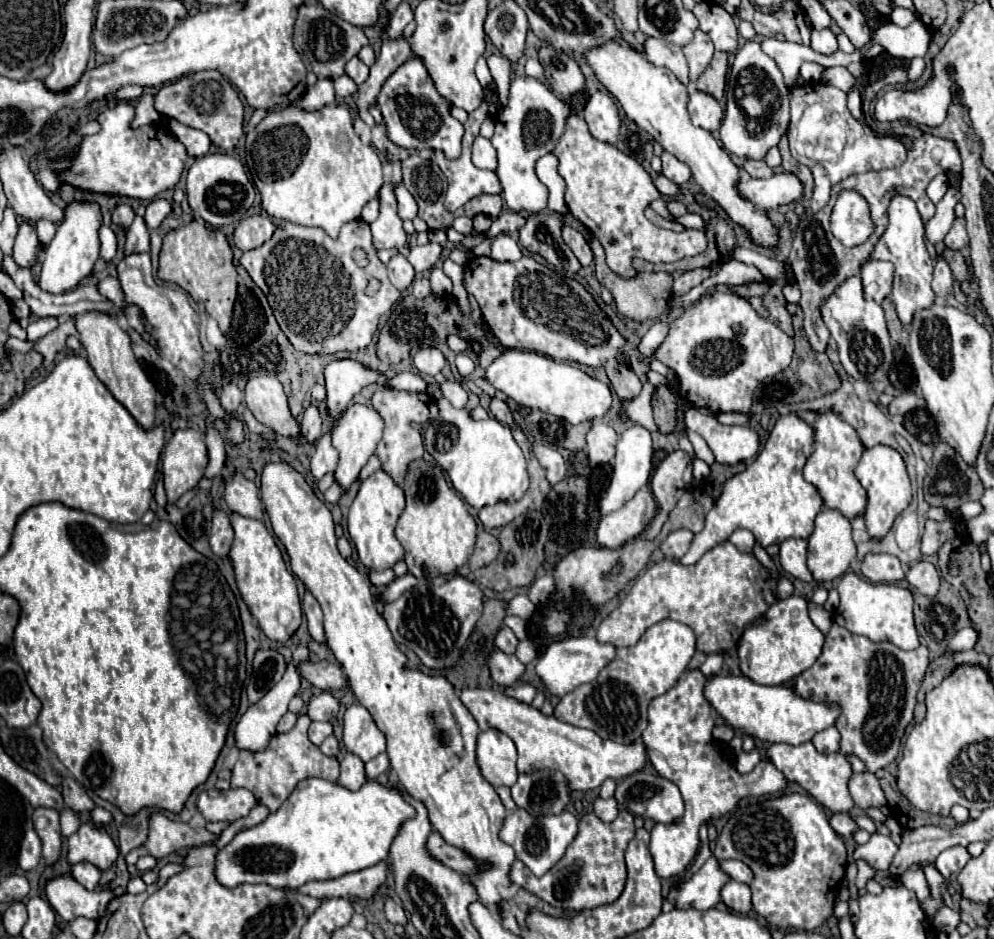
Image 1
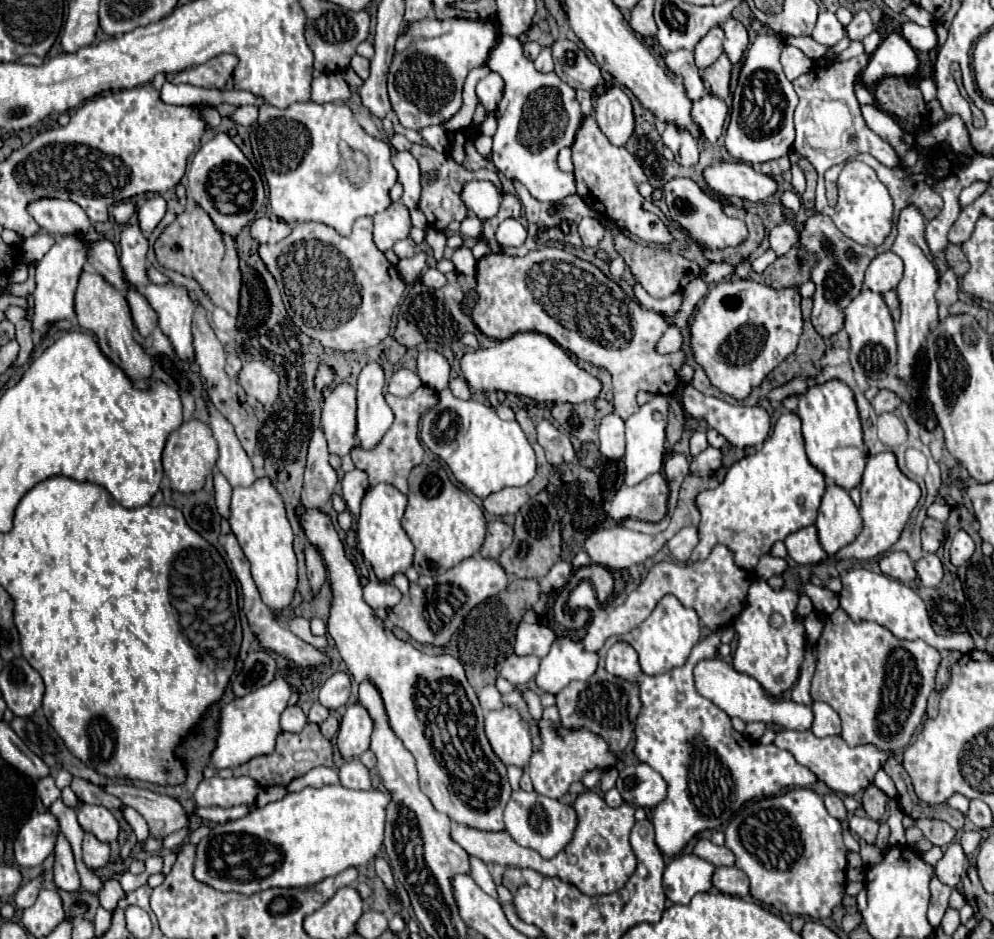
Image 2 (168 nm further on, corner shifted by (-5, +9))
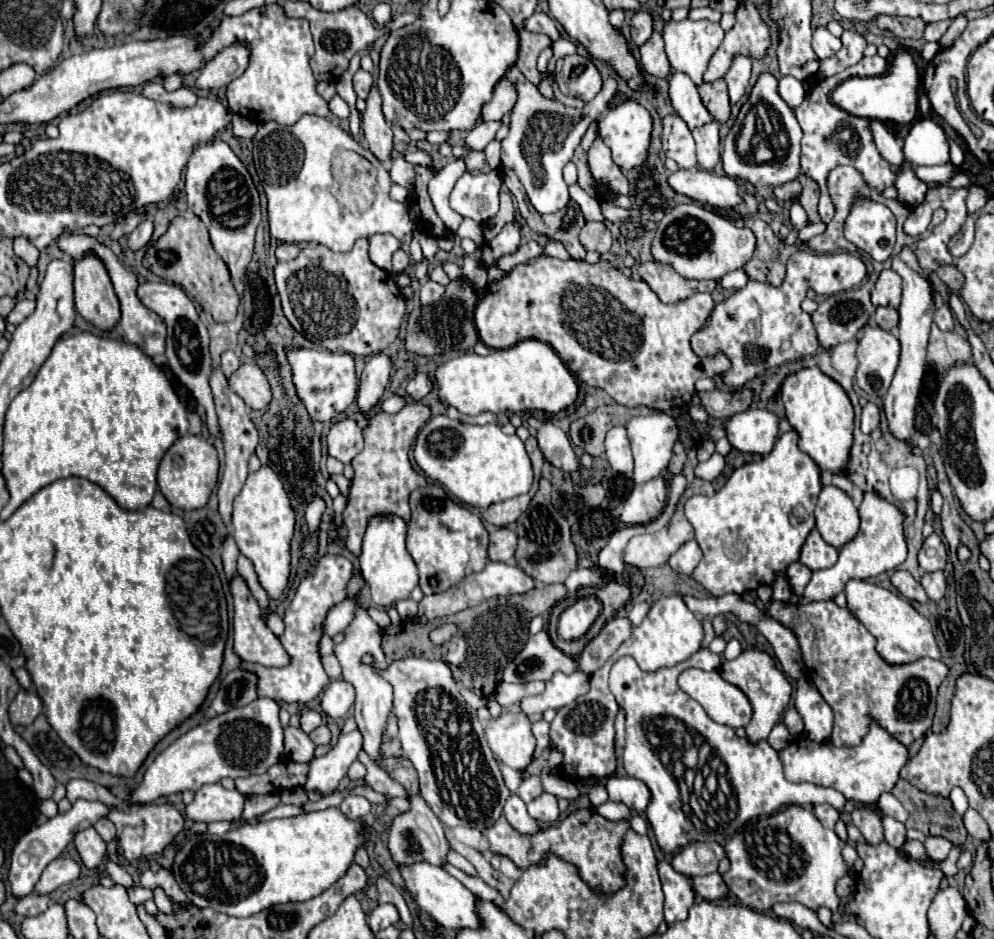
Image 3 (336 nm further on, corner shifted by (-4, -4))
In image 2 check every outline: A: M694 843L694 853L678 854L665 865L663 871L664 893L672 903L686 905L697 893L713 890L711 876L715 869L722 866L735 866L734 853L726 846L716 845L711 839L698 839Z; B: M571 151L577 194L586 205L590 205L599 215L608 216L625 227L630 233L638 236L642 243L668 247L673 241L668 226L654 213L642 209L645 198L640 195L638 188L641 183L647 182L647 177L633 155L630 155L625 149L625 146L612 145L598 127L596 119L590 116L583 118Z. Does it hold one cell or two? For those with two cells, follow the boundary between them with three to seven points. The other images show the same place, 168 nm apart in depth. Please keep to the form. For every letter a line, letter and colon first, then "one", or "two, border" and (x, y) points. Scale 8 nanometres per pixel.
A: two, border (692, 854), (711, 862), (716, 867)
B: one

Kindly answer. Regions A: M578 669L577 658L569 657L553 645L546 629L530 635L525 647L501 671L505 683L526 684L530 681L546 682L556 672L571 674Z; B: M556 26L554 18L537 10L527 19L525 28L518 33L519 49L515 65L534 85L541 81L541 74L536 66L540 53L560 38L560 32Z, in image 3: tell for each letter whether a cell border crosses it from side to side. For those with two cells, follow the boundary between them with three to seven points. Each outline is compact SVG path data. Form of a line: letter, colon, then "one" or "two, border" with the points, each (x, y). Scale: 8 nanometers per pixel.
A: one
B: two, border (524, 30), (544, 33), (552, 42)

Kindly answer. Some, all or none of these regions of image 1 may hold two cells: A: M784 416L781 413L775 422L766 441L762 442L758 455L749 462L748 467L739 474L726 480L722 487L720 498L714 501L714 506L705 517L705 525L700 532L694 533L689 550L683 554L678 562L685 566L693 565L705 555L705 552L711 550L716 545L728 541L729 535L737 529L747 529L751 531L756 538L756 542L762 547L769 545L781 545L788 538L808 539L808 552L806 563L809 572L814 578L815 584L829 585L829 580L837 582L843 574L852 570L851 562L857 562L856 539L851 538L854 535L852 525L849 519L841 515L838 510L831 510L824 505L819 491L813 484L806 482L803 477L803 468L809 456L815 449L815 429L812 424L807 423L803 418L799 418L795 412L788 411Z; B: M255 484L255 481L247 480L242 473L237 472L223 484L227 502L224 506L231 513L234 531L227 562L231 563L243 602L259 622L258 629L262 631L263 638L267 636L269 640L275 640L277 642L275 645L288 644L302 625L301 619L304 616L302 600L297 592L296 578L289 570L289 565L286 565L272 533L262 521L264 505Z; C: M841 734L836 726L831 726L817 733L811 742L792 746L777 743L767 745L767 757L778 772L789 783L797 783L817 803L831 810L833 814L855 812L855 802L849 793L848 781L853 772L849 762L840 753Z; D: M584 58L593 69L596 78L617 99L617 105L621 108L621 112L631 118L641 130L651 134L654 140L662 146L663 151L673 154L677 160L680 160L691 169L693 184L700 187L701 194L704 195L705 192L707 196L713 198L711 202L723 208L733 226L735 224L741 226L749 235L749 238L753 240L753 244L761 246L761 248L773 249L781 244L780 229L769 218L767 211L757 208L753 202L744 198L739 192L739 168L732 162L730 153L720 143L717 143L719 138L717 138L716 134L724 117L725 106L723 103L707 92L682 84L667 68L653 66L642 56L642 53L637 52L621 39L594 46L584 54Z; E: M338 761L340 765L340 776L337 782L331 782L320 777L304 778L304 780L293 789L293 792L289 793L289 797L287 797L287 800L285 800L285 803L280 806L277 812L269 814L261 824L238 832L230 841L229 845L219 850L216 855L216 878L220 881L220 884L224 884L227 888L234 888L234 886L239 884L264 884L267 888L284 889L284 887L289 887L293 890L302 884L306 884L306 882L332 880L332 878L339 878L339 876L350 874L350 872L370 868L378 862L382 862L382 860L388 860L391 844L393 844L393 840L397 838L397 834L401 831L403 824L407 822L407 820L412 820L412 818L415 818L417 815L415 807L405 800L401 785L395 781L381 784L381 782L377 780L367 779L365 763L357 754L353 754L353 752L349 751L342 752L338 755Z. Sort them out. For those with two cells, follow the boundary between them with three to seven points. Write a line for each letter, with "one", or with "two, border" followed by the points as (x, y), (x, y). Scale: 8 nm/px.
A: two, border (824, 505), (814, 519), (814, 527), (808, 539)
B: two, border (231, 513), (239, 513), (246, 517), (261, 520)
C: two, border (811, 741), (812, 745), (821, 753), (839, 752)
D: two, border (691, 88), (686, 104), (690, 120), (695, 125), (708, 129), (715, 134)
E: two, border (367, 780), (355, 790), (348, 789), (336, 782)

